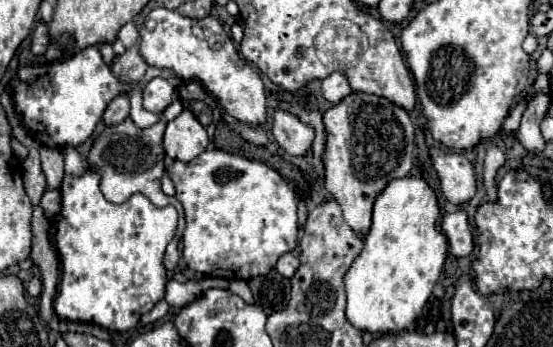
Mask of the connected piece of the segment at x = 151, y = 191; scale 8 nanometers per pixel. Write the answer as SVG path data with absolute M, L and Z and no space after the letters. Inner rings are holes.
M126 118L118 126L106 126L102 130L102 134L94 140L94 144L88 152L88 168L100 176L100 190L106 196L106 200L112 204L122 204L132 194L140 192L158 208L164 208L168 204L176 206L176 210L180 214L180 222L178 222L176 236L166 246L166 254L164 254L164 266L176 268L178 258L180 258L178 244L180 244L182 234L184 234L184 212L182 212L182 204L176 198L166 196L160 190L160 178L164 174L164 148L162 148L164 128L166 128L166 122L158 120L154 126L140 130L134 126L134 122L130 118Z

